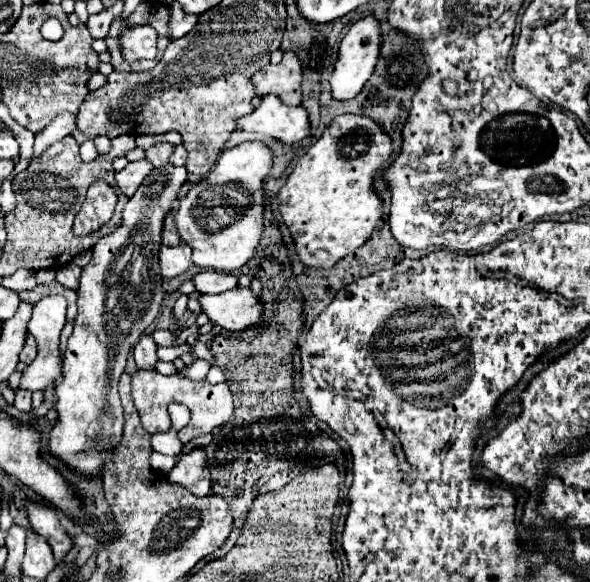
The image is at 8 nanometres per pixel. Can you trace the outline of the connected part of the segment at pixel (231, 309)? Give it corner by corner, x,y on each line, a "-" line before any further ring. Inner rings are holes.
236,287
220,295
200,295
198,303
208,321
226,331
254,327
262,315
262,305
248,287

